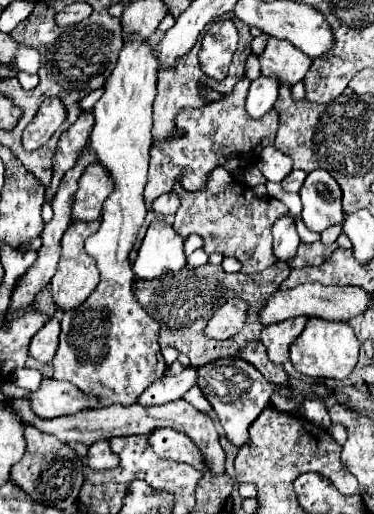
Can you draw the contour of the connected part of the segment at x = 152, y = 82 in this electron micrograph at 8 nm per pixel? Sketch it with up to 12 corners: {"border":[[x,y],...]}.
{"border":[[125,41],[91,149],[113,179],[55,379],[131,405],[167,365],[135,299],[157,59]]}

